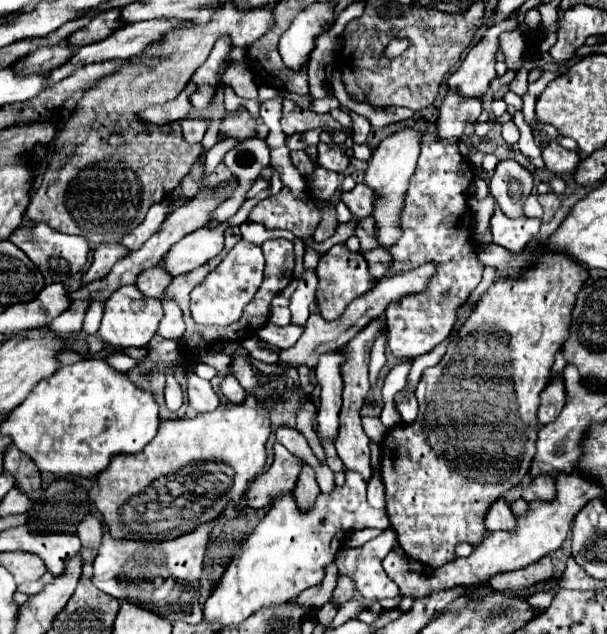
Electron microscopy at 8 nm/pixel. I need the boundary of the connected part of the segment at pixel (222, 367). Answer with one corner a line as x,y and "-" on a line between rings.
227,343
221,352
203,351
199,354
196,361
198,363
205,363
212,366
216,371
216,376
211,380
211,385
217,393
220,402
229,403
229,400
221,393
219,385
227,375
227,368
231,362
231,354
240,347
240,343

